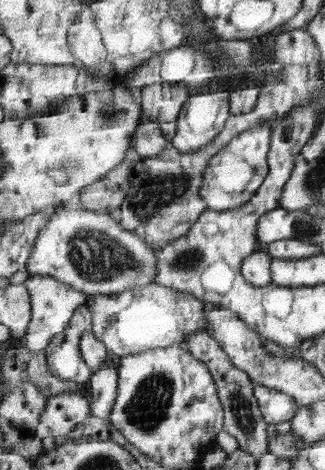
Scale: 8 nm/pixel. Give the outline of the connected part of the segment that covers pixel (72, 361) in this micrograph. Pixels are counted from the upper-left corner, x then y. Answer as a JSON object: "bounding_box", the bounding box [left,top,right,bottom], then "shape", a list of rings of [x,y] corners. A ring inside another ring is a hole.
{"bounding_box":[47,305,93,388],"shape":[[[87,305],[79,306],[70,328],[58,333],[47,346],[50,373],[57,379],[74,381],[87,388],[93,372],[81,353],[83,334],[93,329],[93,311]]]}

